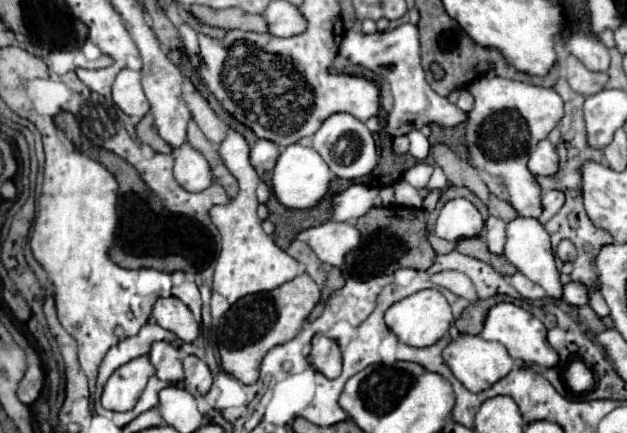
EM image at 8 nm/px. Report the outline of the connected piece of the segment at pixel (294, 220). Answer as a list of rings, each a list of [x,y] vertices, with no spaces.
[[[271,196],[267,200],[267,208],[269,208],[269,220],[275,224],[273,240],[281,250],[287,250],[301,230],[319,226],[331,218],[329,198],[321,200],[317,206],[309,210],[289,210],[287,206],[281,206],[281,202],[277,202],[275,196]]]

